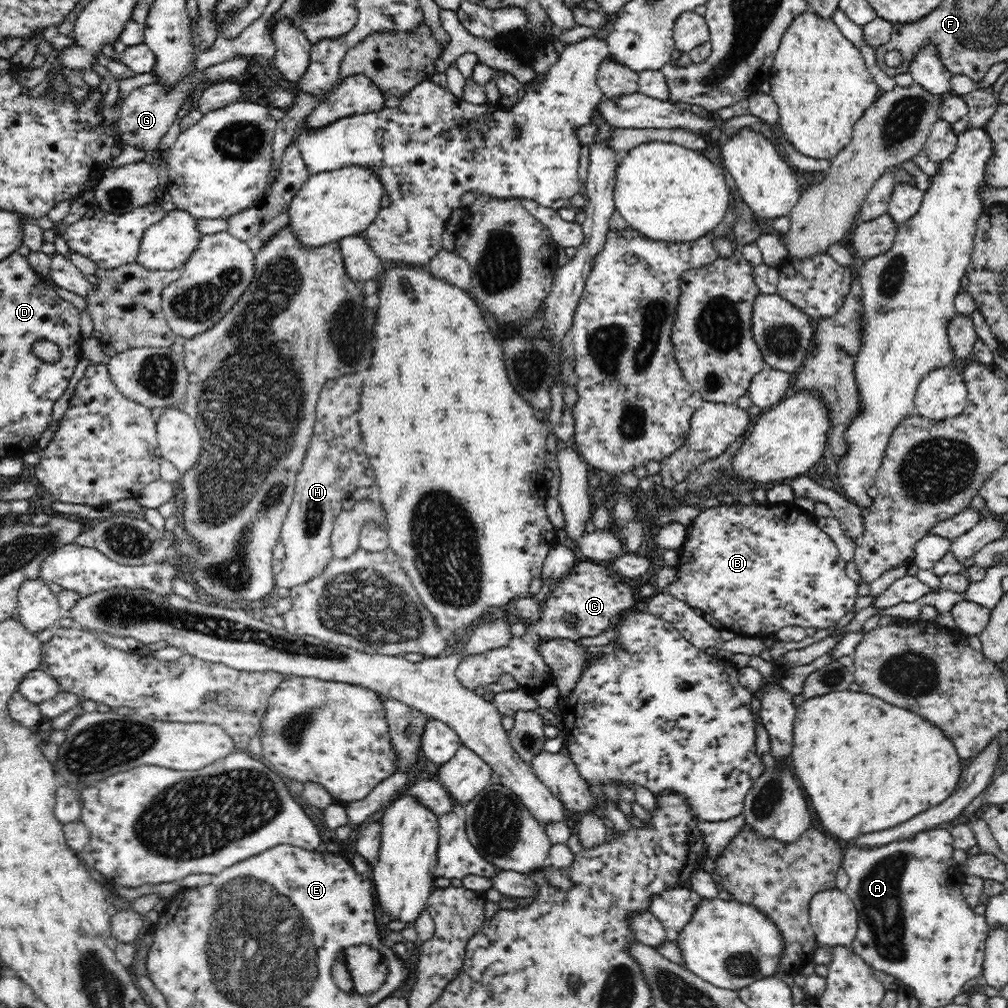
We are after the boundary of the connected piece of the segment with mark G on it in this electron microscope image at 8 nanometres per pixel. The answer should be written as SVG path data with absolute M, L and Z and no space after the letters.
M236 56L230 60L224 60L220 64L212 64L204 70L194 70L190 76L174 82L174 84L149 84L135 88L122 102L120 106L121 114L118 121L120 138L148 152L156 151L160 144L160 139L168 132L168 129L178 118L178 111L190 100L192 94L196 96L202 89L210 84L220 81L230 81L247 72L250 57Z

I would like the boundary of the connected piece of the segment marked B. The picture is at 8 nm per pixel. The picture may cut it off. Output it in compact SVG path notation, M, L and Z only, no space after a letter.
M738 501L733 506L718 506L704 509L702 514L696 517L688 526L687 539L679 552L680 556L675 566L676 578L674 578L672 584L667 586L665 591L678 600L684 601L693 609L699 609L703 614L718 619L722 629L728 629L740 637L764 638L766 636L773 636L787 626L800 626L805 629L815 628L816 630L835 628L837 622L841 618L844 618L850 610L854 609L856 599L860 597L858 594L860 582L856 582L848 577L845 568L847 564L846 559L840 556L830 536L817 525L815 514L800 514L798 518L794 516L794 520L790 522L788 516L784 518L784 516L772 516L772 514L768 514L768 508L764 508L764 504L753 503L748 506Z

